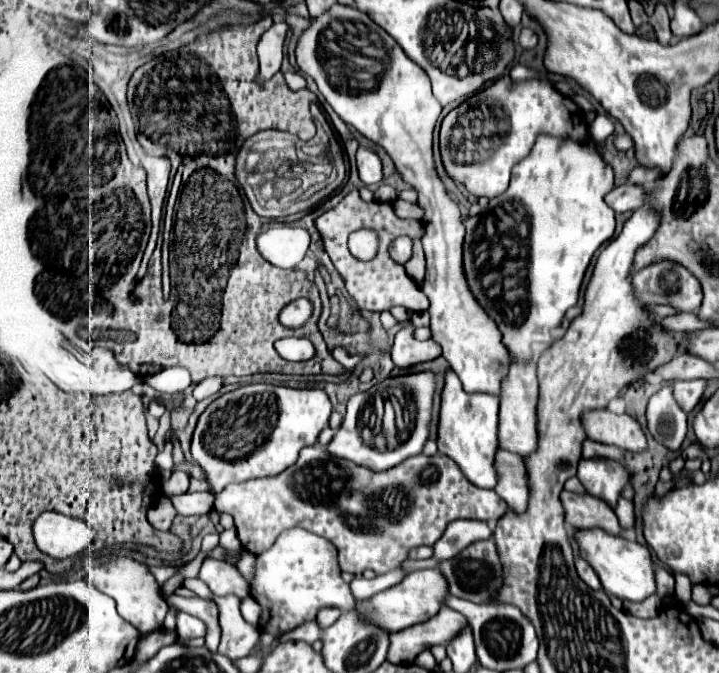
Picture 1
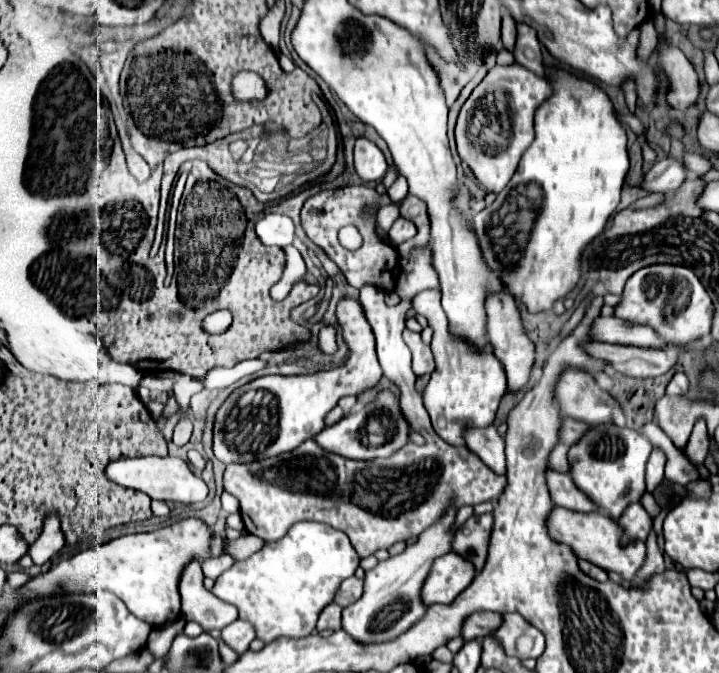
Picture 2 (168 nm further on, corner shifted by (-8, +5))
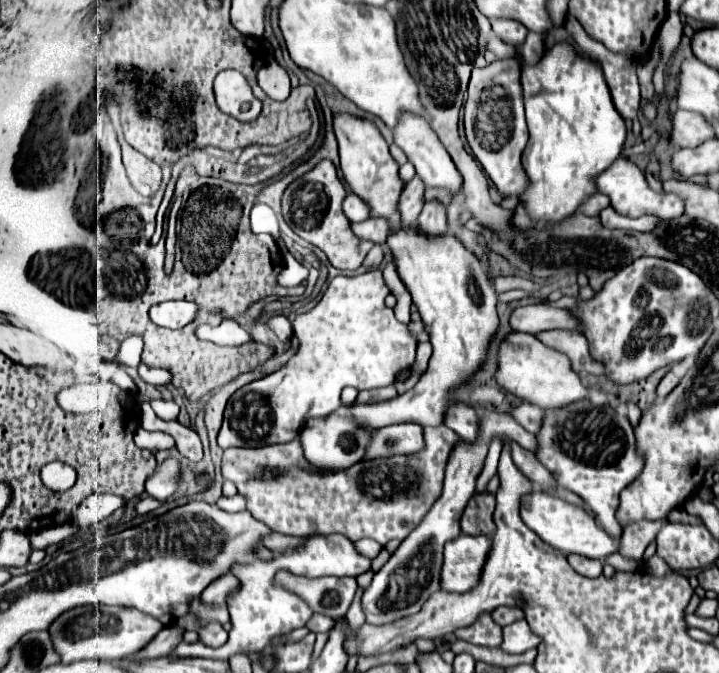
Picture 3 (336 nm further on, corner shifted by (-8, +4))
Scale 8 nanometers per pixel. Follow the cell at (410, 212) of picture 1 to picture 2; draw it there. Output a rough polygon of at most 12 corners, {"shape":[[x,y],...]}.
{"shape":[[398,176],[388,188],[394,202],[408,194],[406,178]]}

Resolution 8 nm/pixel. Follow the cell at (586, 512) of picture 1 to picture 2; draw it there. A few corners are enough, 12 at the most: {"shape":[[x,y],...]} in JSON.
{"shape":[[550,470],[548,488],[556,506],[574,512],[598,506],[570,476]]}

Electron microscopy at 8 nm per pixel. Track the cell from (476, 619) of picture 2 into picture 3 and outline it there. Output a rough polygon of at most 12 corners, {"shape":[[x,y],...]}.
{"shape":[[498,607],[492,617],[500,627],[524,619],[520,607]]}

